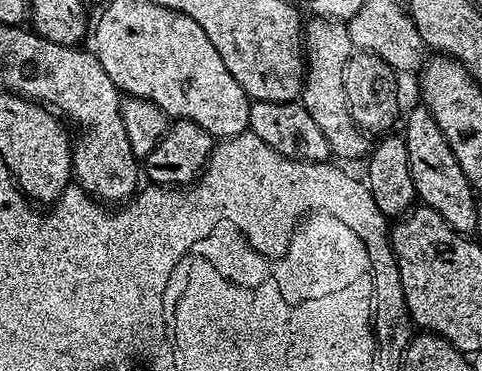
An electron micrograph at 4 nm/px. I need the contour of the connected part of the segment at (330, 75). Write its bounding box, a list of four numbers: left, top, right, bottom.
[299,17,369,160]

